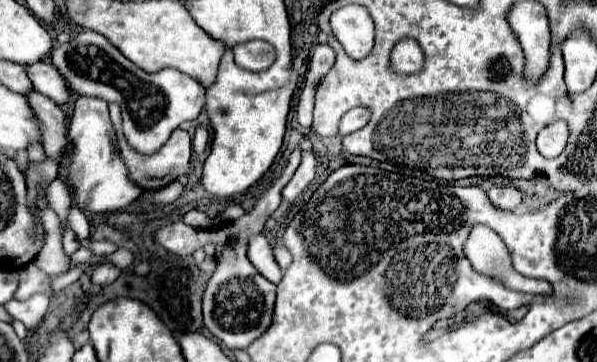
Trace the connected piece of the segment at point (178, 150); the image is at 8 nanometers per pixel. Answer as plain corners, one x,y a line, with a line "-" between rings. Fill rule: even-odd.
110,104
110,118
112,118
112,124
114,124
114,130
116,130
116,136
118,136
118,152
120,152
120,158
124,160
126,168
128,168
128,178
140,186
142,190
158,190
158,188
164,188
166,184
174,182
178,176
184,176
188,174
188,166
190,166
190,152
192,152
192,140
190,140
190,134
186,130
180,130
176,128
172,132
172,136
167,140
166,144
152,156
142,156
138,152
134,152
132,148
128,148
128,142
122,134
122,118
120,118
120,108
116,104

